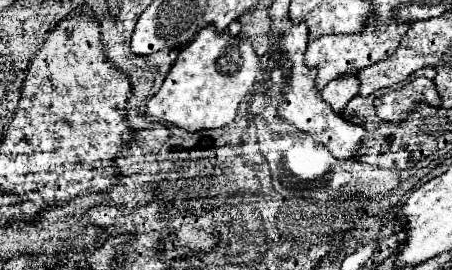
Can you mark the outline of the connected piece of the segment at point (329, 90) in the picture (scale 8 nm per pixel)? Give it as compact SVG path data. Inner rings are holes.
M342 76L332 80L326 88L322 88L322 98L332 106L334 112L340 112L344 104L358 94L358 78L356 76Z

